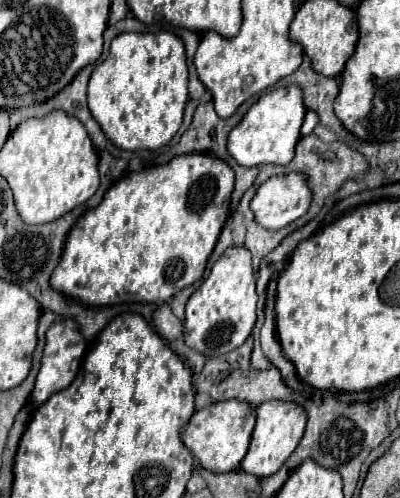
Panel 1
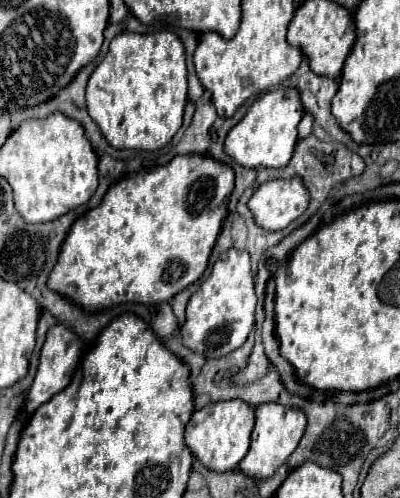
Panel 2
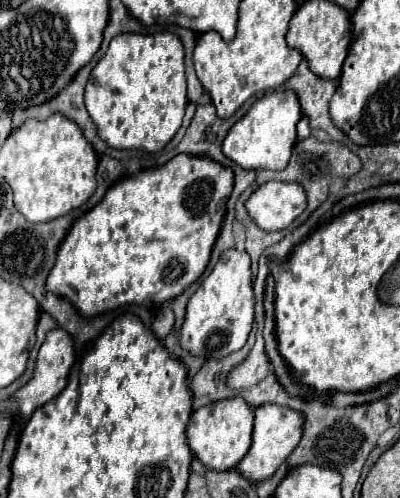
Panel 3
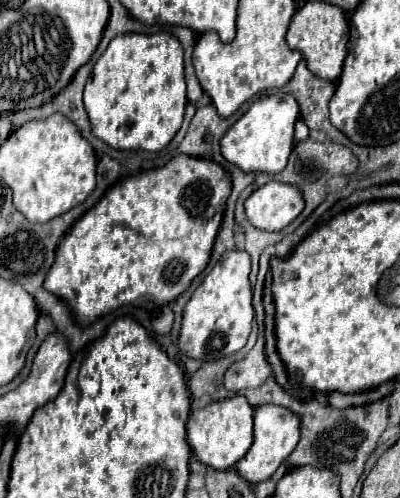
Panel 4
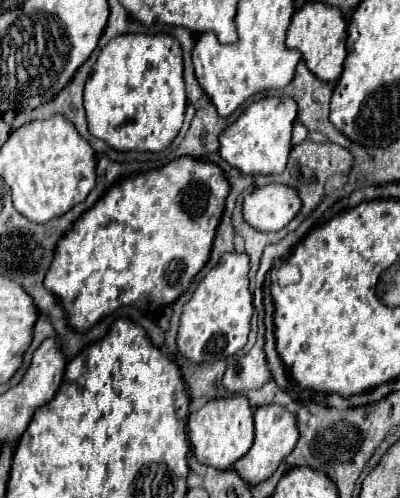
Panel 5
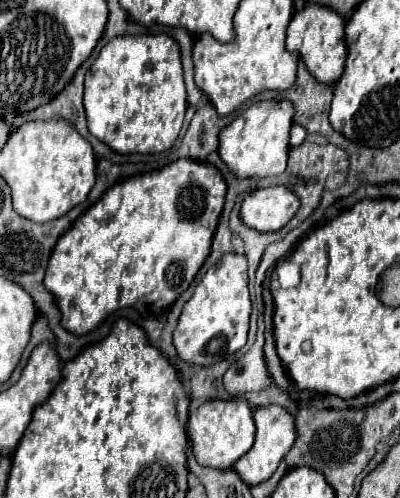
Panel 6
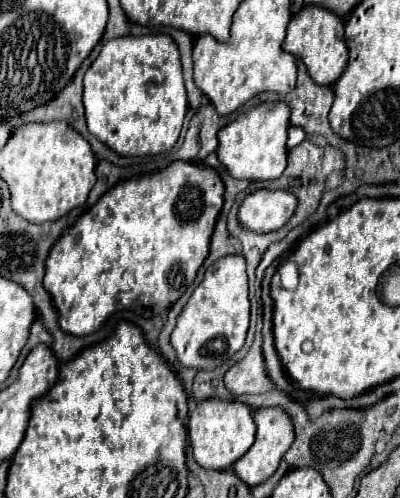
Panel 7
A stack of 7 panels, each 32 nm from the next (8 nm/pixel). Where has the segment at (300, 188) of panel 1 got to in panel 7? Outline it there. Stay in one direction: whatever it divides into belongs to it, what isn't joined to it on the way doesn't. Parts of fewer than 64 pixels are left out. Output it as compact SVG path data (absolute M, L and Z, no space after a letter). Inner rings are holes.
M264 188L248 194L240 206L238 220L244 228L266 234L282 228L296 210L296 196L282 188Z

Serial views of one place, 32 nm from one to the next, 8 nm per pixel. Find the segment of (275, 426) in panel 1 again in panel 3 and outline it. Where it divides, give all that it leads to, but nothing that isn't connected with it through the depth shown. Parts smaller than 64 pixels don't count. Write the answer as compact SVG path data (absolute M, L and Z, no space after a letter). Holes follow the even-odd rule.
M262 404L256 408L256 420L254 420L254 434L252 434L252 446L248 454L240 460L238 470L252 482L260 482L270 478L276 468L292 454L292 450L298 446L304 430L304 414L294 412L292 408L278 406L278 404Z

